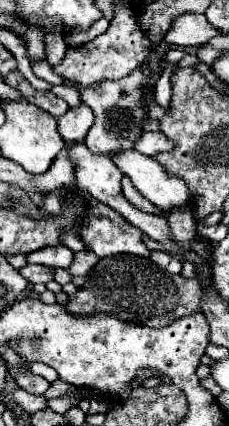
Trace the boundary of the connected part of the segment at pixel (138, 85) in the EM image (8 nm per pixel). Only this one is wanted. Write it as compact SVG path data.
M151 43L151 53L147 55L147 63L149 67L145 69L135 69L133 73L129 73L127 77L119 79L119 81L99 81L91 87L79 87L81 93L81 101L93 109L95 113L95 123L89 129L87 137L85 137L85 145L91 153L95 155L115 155L123 149L135 149L137 139L143 133L143 121L149 117L147 105L143 101L145 91L149 89L153 93L153 69L157 69L163 61L163 55L157 55L159 43Z

